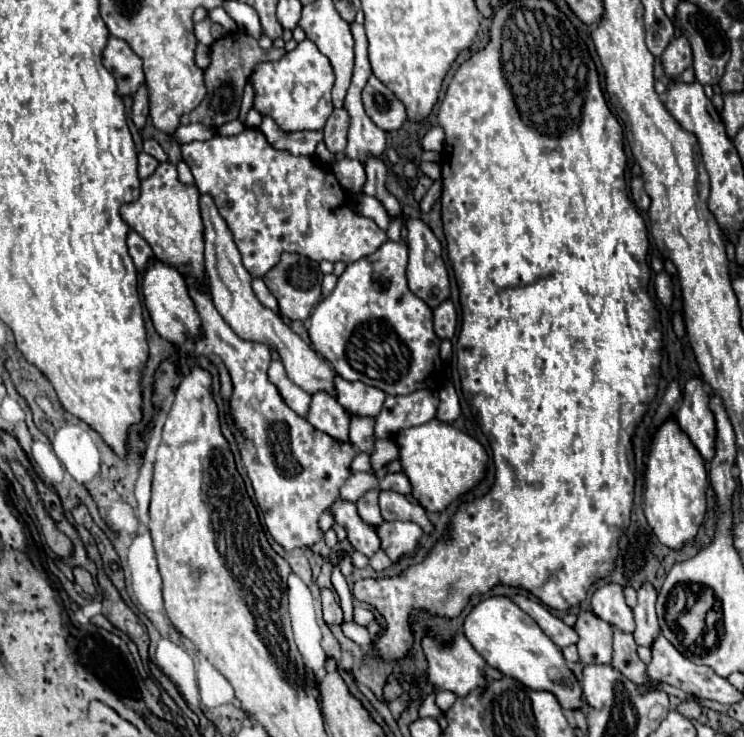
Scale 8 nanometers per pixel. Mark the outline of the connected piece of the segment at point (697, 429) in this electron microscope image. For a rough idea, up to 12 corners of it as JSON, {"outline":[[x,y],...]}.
{"outline":[[700,377],[684,387],[676,421],[704,459],[714,457],[716,419]]}

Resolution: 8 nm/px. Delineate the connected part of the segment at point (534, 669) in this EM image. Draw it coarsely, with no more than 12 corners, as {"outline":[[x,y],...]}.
{"outline":[[512,599],[474,605],[464,635],[490,667],[582,707],[562,651]]}

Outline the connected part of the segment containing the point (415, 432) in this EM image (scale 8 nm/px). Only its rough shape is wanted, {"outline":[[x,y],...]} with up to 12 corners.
{"outline":[[432,419],[396,433],[412,495],[444,511],[488,469],[486,449]]}

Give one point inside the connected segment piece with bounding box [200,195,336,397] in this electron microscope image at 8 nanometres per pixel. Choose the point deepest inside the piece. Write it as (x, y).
(230, 283)

